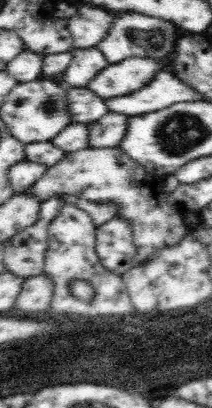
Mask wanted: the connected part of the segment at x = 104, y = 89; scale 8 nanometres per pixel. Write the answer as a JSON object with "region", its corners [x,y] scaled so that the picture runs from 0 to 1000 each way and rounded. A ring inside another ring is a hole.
{"region":[[[632,137],[557,157],[509,157],[481,176],[453,181],[443,201],[406,206],[406,216],[425,216],[472,240],[594,235],[594,230],[670,221],[689,201],[726,196],[731,181],[792,169],[802,169],[792,147]]]}

